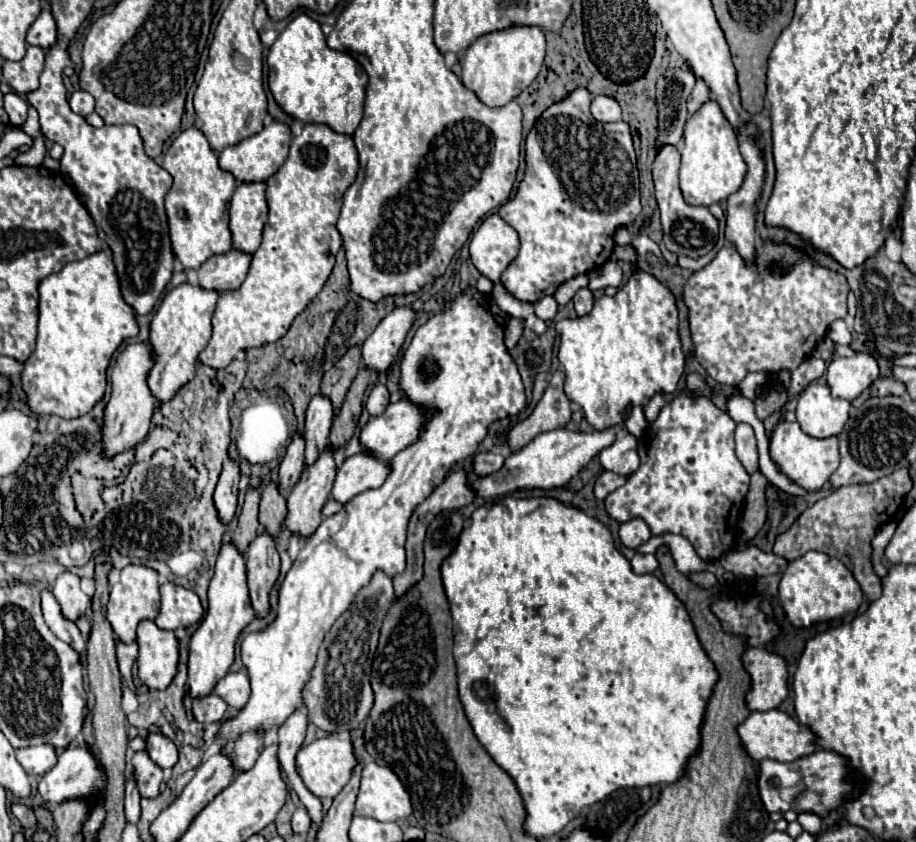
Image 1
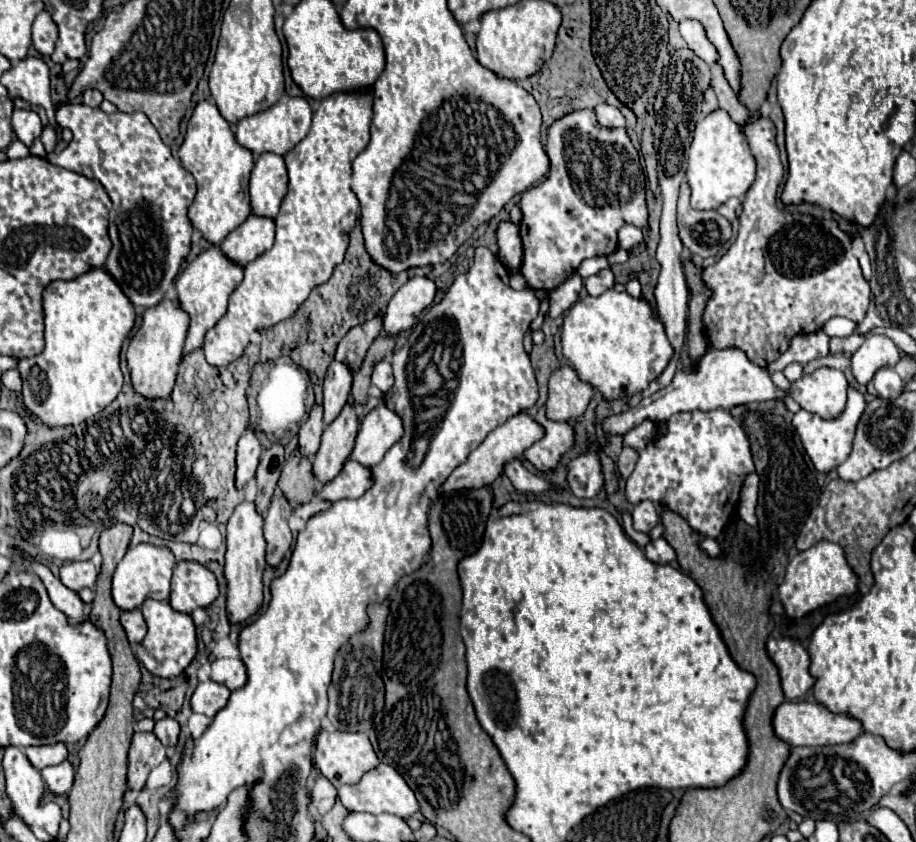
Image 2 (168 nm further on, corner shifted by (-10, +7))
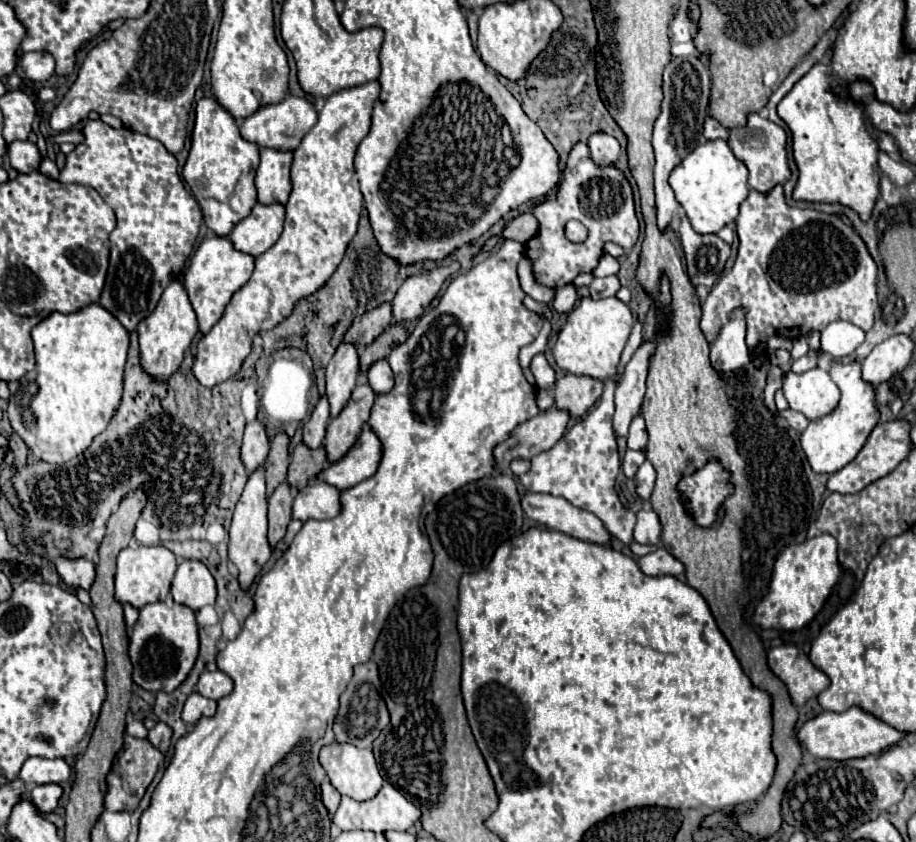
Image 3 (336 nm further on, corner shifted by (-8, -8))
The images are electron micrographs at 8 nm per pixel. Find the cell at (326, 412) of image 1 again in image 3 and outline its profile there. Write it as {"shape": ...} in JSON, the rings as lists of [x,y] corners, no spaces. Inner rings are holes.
{"shape":[[[341,343],[325,369],[327,379],[327,399],[331,407],[331,419],[335,419],[341,409],[351,399],[351,391],[359,377],[359,355],[355,345]]]}

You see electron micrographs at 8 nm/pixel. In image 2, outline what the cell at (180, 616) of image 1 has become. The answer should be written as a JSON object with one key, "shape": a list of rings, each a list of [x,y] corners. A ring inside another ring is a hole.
{"shape":[[[179,560],[171,578],[171,606],[179,612],[191,614],[195,608],[207,608],[219,594],[215,574],[195,562]]]}

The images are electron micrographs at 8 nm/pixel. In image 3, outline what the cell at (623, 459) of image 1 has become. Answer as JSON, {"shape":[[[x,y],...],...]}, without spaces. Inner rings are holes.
{"shape":[[[635,417],[627,435],[627,447],[641,451],[647,445],[647,431],[645,431],[645,421],[643,417]]]}

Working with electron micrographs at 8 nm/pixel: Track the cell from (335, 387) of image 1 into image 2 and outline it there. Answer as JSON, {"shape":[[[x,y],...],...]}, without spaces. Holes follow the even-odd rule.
{"shape":[[[375,316],[373,320],[367,320],[365,324],[351,328],[339,342],[335,358],[349,364],[347,354],[353,352],[357,356],[357,364],[359,364],[363,360],[365,352],[369,350],[369,346],[373,344],[373,340],[381,334],[381,326],[383,326],[383,316]]]}

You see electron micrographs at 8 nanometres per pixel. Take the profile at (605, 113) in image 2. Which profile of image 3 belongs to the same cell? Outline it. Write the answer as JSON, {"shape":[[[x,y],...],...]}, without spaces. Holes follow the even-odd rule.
{"shape":[[[593,133],[589,137],[589,149],[591,149],[591,157],[595,159],[595,163],[603,165],[603,163],[613,163],[617,161],[621,147],[619,141],[613,135],[607,133]]]}

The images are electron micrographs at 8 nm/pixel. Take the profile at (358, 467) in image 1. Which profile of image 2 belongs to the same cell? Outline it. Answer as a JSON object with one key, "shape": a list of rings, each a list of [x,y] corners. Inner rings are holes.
{"shape":[[[347,460],[343,464],[343,470],[329,480],[327,484],[321,486],[319,490],[319,498],[327,500],[327,502],[335,502],[335,500],[343,500],[343,498],[359,498],[367,492],[367,488],[371,486],[371,470],[357,464],[355,460]]]}

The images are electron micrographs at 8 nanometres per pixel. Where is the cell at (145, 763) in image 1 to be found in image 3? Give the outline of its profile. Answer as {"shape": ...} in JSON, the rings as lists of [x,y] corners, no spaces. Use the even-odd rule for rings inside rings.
{"shape":[[[125,735],[125,747],[117,755],[117,761],[107,777],[109,791],[105,795],[105,809],[107,811],[133,811],[139,805],[143,793],[147,791],[161,763],[163,763],[163,755],[155,747],[151,747],[147,739],[135,739],[135,737]]]}

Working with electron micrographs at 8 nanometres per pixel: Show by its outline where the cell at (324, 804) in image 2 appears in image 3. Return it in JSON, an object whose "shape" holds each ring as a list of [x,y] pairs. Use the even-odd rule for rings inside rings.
{"shape":[[[325,779],[325,781],[321,783],[321,801],[323,801],[323,805],[327,807],[327,811],[329,811],[331,815],[337,811],[339,799],[341,799],[341,795],[331,787],[329,779]]]}

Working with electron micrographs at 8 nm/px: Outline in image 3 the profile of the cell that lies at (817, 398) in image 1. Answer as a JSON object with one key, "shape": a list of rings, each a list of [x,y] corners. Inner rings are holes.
{"shape":[[[811,369],[803,375],[785,373],[783,393],[793,411],[803,413],[807,419],[819,419],[831,413],[839,403],[839,387],[831,381],[825,369]]]}

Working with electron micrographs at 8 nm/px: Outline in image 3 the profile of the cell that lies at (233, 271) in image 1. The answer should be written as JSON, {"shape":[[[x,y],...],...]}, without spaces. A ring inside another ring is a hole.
{"shape":[[[257,203],[247,219],[243,219],[229,235],[233,247],[251,257],[263,255],[283,231],[285,207],[275,203],[271,207],[263,207]]]}

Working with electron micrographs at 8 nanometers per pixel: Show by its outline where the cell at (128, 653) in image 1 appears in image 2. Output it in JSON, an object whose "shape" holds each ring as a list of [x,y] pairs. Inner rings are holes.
{"shape":[[[139,608],[123,612],[121,614],[121,624],[123,624],[123,628],[127,632],[127,638],[131,642],[141,642],[145,638],[147,628],[145,628],[145,620],[143,620],[143,614],[141,614]]]}

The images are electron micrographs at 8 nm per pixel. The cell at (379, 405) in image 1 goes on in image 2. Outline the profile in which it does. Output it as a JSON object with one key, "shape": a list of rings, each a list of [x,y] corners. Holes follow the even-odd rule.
{"shape":[[[381,360],[381,362],[375,364],[371,382],[375,386],[379,386],[381,392],[387,392],[393,386],[393,370],[391,370],[391,362],[389,360]]]}

